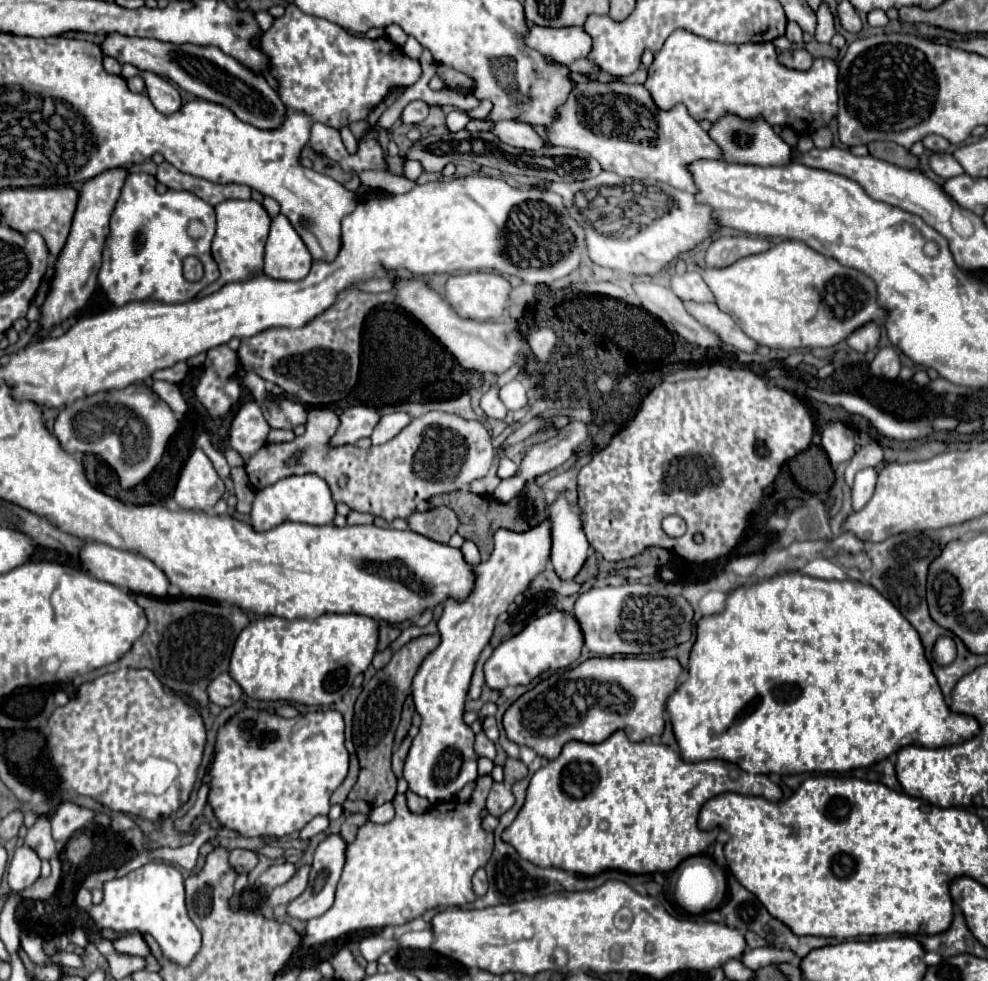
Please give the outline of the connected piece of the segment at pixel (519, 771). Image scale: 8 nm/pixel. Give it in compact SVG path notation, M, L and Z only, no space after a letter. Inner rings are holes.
M506 759L504 763L504 783L514 785L516 781L524 779L528 773L528 767L520 759Z

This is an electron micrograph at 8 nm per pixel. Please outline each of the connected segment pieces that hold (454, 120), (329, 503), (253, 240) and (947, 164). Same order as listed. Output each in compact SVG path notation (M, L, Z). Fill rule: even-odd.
M454 109L454 111L450 111L450 113L448 113L446 127L448 127L450 131L460 131L460 129L464 129L464 127L466 127L466 123L468 123L468 117L466 117L466 113L464 113L464 111Z
M292 475L286 479L276 481L274 485L256 491L252 511L250 511L250 525L254 531L270 531L272 527L284 521L298 521L310 525L330 525L336 515L334 501L330 495L328 485L318 475Z
M254 199L248 201L224 201L216 207L216 237L212 241L212 255L220 267L220 277L213 284L199 292L194 299L200 299L218 291L227 283L248 281L252 275L264 269L264 245L270 231L270 217L266 209Z
M936 153L930 157L930 167L936 175L944 177L944 179L950 179L950 177L958 177L964 173L962 165L954 159L952 153Z

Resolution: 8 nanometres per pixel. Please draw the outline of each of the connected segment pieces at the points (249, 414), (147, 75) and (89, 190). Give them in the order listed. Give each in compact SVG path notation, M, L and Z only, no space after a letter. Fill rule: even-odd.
M246 403L238 409L232 421L230 445L242 455L242 459L248 461L260 447L266 445L268 431L270 427L262 415L262 409L256 403Z
M124 65L122 77L128 79L128 77L134 77L134 75L140 75L146 81L146 93L148 93L150 101L154 103L154 107L160 113L170 115L170 113L180 111L180 107L182 107L180 93L178 93L178 89L168 79L164 79L160 75L154 75L150 71L140 71L134 65Z
M114 167L114 169L108 169L108 171L88 179L82 185L80 197L78 197L78 207L76 207L74 221L72 221L72 231L64 245L64 251L54 261L56 275L52 279L52 289L48 293L48 299L42 305L40 323L42 323L44 331L52 329L52 325L62 323L74 311L82 309L86 305L86 301L90 299L90 295L94 293L96 277L98 277L98 269L100 269L102 247L104 247L104 241L108 235L108 221L110 221L112 209L116 205L116 199L120 197L120 189L126 181L126 175L128 175L128 171L124 167Z

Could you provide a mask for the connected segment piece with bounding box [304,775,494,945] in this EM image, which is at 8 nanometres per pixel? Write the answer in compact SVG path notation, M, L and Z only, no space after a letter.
M482 775L478 777L476 787L468 801L464 803L460 803L458 799L444 801L430 807L422 815L416 815L408 809L404 793L396 795L394 819L384 825L366 823L358 831L356 841L348 845L346 867L338 883L336 901L324 915L308 921L308 929L304 933L304 945L320 945L338 939L350 931L382 929L386 925L404 925L434 907L458 907L472 903L476 899L476 893L472 891L472 875L478 867L484 867L488 863L494 847L492 835L482 829L482 817L480 817L482 809L486 807L486 797L490 793L492 783L494 783L492 775Z

